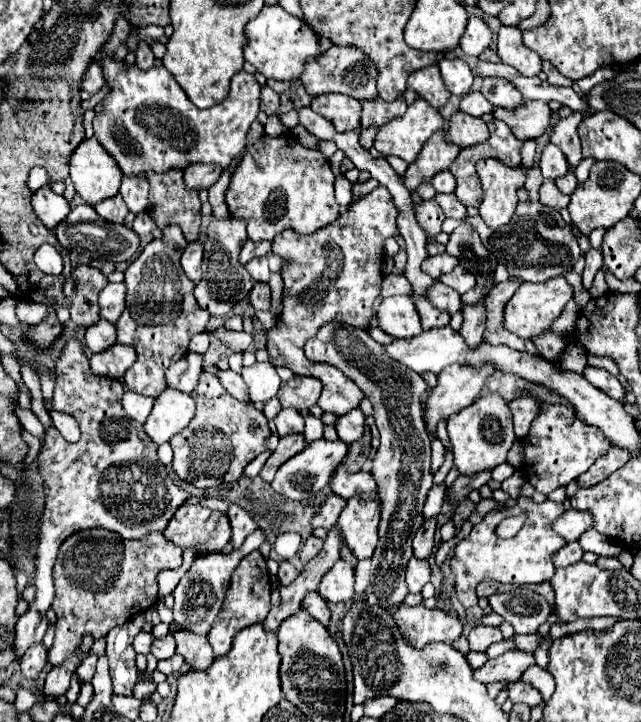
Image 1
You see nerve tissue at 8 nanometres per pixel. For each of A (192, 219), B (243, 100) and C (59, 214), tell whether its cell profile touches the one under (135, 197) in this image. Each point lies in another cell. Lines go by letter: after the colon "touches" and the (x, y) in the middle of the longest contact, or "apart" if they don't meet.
A: touches (149, 190)
B: touches (135, 174)
C: apart

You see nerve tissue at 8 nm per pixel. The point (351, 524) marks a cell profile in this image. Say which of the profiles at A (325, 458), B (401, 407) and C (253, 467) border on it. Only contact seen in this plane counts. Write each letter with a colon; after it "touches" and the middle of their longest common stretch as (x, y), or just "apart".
A: apart
B: touches (379, 521)
C: apart

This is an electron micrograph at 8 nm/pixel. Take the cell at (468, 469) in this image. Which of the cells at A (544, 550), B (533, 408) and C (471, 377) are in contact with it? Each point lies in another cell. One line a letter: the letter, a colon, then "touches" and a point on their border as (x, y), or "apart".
A: apart
B: touches (512, 420)
C: touches (466, 406)

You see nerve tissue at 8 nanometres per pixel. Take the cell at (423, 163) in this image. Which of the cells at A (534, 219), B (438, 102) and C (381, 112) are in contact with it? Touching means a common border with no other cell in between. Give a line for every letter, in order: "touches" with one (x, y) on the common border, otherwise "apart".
A: apart
B: apart
C: apart

